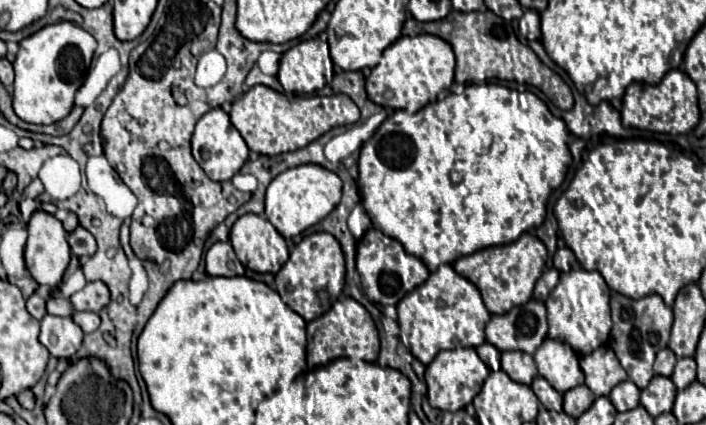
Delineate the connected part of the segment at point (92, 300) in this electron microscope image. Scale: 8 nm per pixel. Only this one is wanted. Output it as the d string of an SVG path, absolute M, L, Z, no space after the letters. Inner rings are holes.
M87 282L87 286L71 296L75 310L99 312L109 302L109 290L103 282Z

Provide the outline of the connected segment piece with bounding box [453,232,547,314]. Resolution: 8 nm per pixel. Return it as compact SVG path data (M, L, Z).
M525 232L511 244L489 246L469 256L461 256L459 260L455 260L453 268L457 270L457 274L465 276L479 288L483 302L491 314L505 314L513 306L525 304L531 298L533 286L545 266L545 258L547 258L545 244L537 236Z

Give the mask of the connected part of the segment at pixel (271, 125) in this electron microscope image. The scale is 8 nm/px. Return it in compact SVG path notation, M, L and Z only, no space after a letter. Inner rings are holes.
M253 86L231 108L231 124L241 132L249 150L265 156L293 152L335 126L357 122L357 104L347 94L337 96L287 96L267 86Z

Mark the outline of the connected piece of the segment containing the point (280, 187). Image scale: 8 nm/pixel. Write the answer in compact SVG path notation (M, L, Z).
M317 164L295 166L293 170L281 172L267 186L265 194L265 218L279 230L281 236L293 238L325 218L341 200L341 178Z

